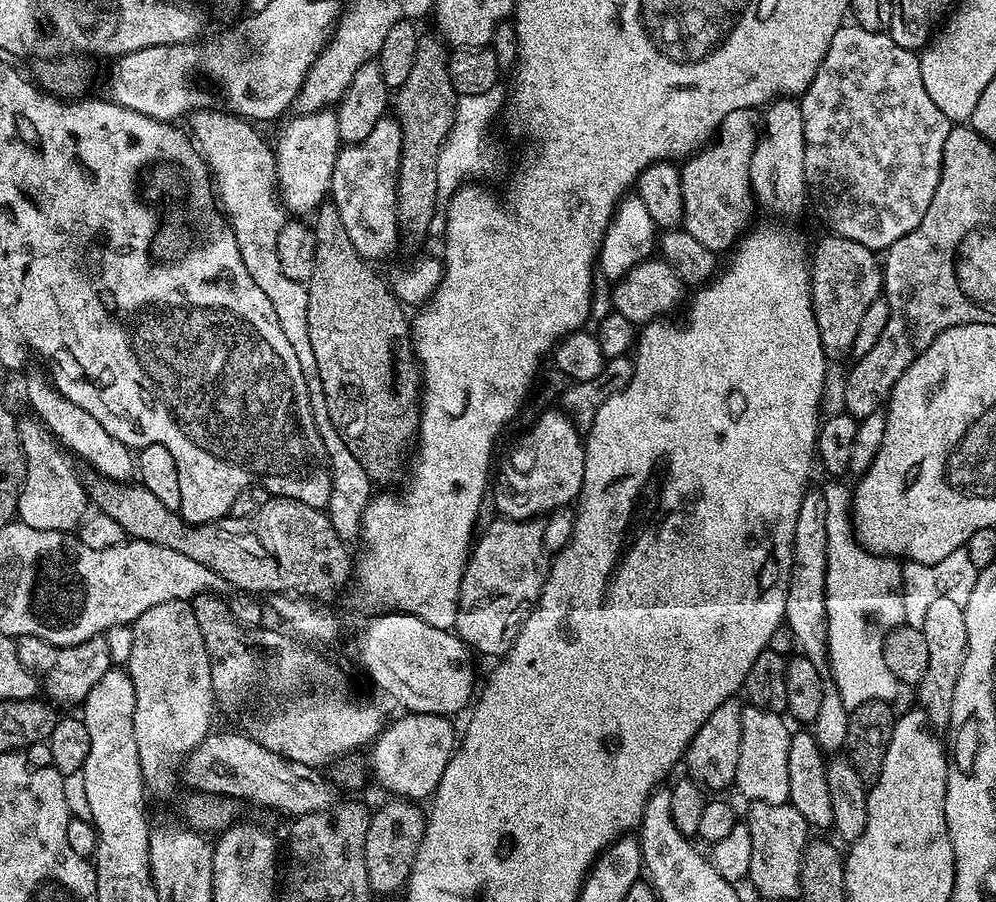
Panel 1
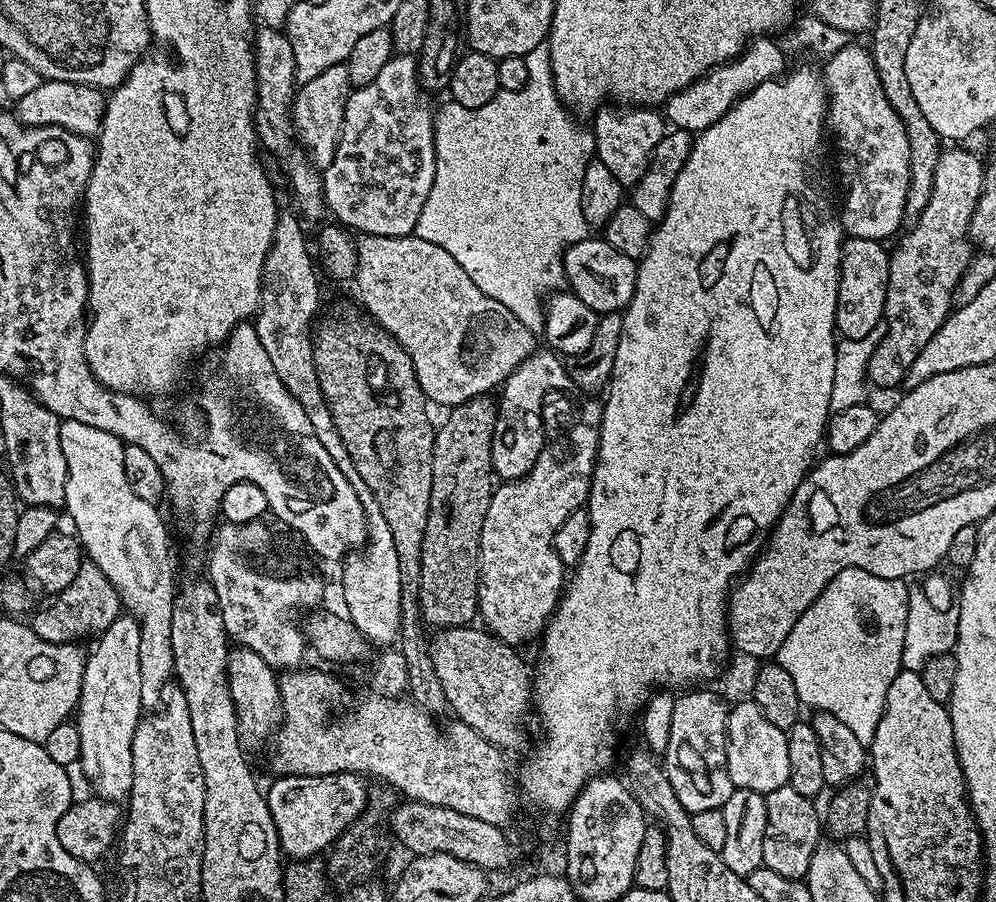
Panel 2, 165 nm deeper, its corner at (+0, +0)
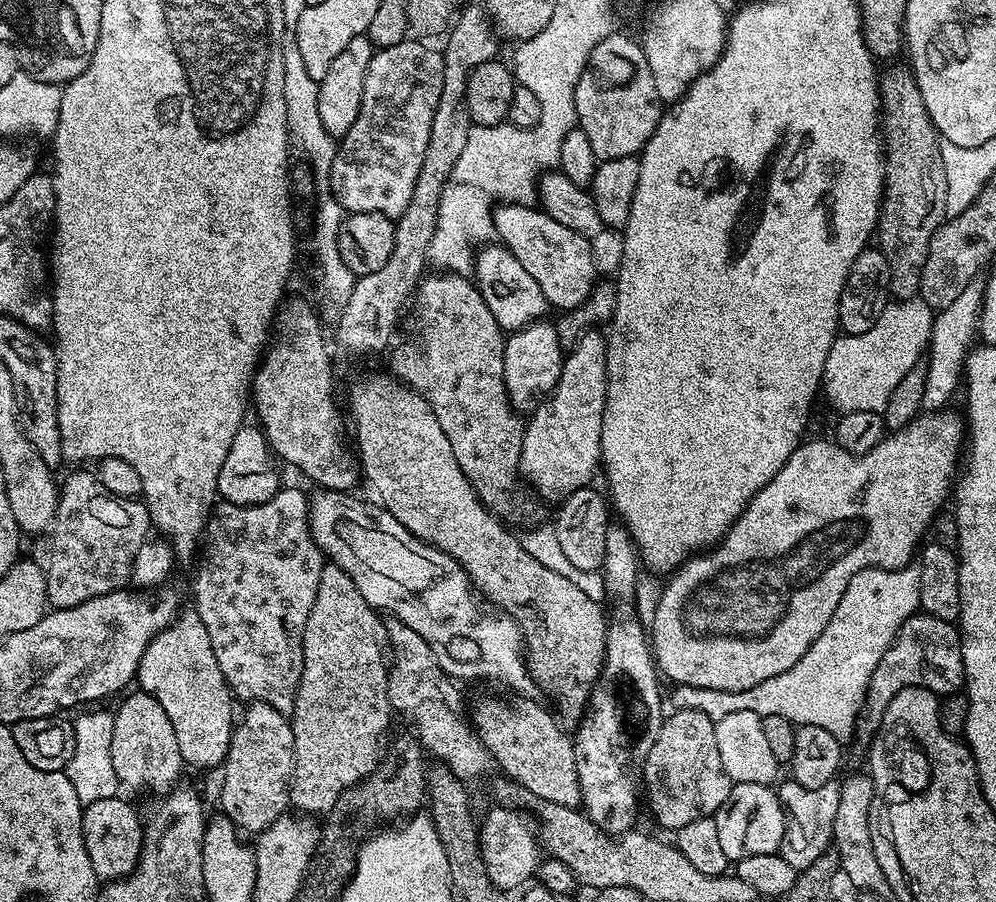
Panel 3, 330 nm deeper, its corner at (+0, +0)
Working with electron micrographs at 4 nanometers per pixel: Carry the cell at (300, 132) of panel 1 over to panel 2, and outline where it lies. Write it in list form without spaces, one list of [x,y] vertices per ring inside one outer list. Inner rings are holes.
[[[347,63],[335,64],[330,66],[330,70],[322,70],[322,74],[318,74],[318,78],[310,78],[310,82],[300,84],[295,89],[295,99],[292,102],[291,111],[292,127],[300,147],[304,149],[304,153],[317,170],[328,168],[330,162],[334,162],[346,102],[353,89]]]

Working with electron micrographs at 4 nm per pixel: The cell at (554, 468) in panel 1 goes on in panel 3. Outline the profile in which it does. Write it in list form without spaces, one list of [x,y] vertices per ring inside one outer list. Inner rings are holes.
[[[541,318],[535,324],[527,324],[525,328],[511,333],[504,341],[504,381],[512,407],[521,414],[528,414],[537,407],[536,395],[543,384],[551,385],[560,376],[560,368],[564,365],[565,353],[558,342],[555,323]]]

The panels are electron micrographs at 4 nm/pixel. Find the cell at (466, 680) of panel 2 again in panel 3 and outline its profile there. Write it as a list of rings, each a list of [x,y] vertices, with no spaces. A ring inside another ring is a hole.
[[[484,696],[477,702],[476,708],[474,704],[470,719],[495,767],[497,764],[507,779],[521,784],[529,797],[536,799],[537,796],[537,801],[575,808],[580,804],[580,783],[573,737],[560,729],[561,721],[549,712],[532,700],[503,704],[492,696]]]

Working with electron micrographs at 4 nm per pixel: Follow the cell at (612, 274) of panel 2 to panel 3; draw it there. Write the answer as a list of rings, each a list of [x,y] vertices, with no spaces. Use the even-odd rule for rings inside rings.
[[[501,203],[495,209],[494,223],[499,241],[522,262],[524,269],[530,270],[553,309],[577,308],[591,294],[598,275],[589,237],[562,226],[562,222],[550,218],[539,207],[526,204]]]

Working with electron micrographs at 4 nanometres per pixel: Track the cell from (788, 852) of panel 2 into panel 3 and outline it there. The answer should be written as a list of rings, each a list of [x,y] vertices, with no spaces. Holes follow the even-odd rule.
[[[785,779],[784,785],[779,785],[778,795],[784,806],[785,822],[782,834],[782,846],[779,855],[790,862],[798,870],[808,868],[817,861],[822,853],[829,851],[833,843],[832,831],[834,818],[838,814],[838,794],[840,787],[837,783],[827,784],[818,790],[806,790],[806,786],[798,786],[794,779]]]

